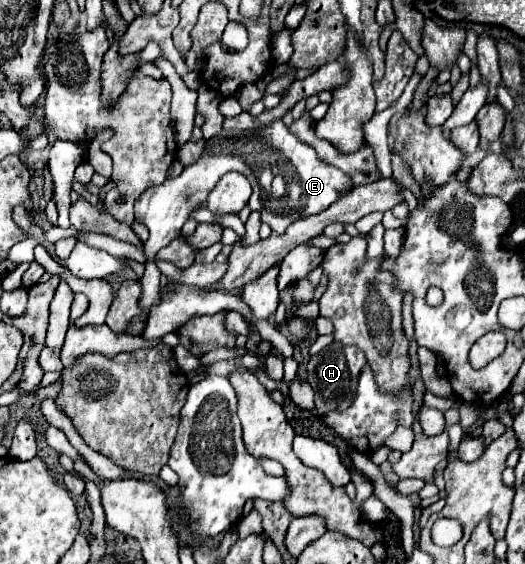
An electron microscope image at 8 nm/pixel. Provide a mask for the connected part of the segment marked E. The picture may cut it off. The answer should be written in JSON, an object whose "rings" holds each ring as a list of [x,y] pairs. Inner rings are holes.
{"rings":[[[276,120],[268,124],[268,130],[254,132],[250,136],[240,136],[240,138],[214,136],[206,140],[204,148],[206,150],[202,152],[202,156],[196,162],[188,164],[180,176],[168,178],[164,184],[144,190],[144,194],[140,194],[140,198],[134,204],[136,220],[144,224],[150,232],[150,238],[144,244],[144,256],[146,256],[144,268],[146,270],[140,278],[140,286],[142,286],[142,296],[138,302],[140,312],[150,312],[162,300],[162,286],[160,286],[162,274],[156,266],[158,250],[168,245],[172,238],[180,236],[180,228],[184,226],[184,222],[190,220],[192,212],[196,212],[202,202],[206,202],[208,194],[214,190],[216,182],[226,172],[236,170],[250,180],[252,196],[250,196],[248,206],[252,210],[258,210],[262,214],[262,222],[270,224],[274,232],[284,232],[286,226],[292,224],[292,220],[296,222],[298,218],[312,216],[312,214],[326,210],[332,202],[336,202],[340,196],[344,196],[352,188],[350,178],[346,174],[342,174],[334,166],[328,166],[324,160],[320,160],[316,152],[312,150],[312,146],[300,142],[294,134],[290,134],[290,130],[284,126],[282,120]],[[264,170],[266,172],[270,170],[270,174],[266,174],[268,176],[266,186],[262,182]],[[276,178],[284,180],[284,186],[278,190],[278,196],[272,186]]]}

